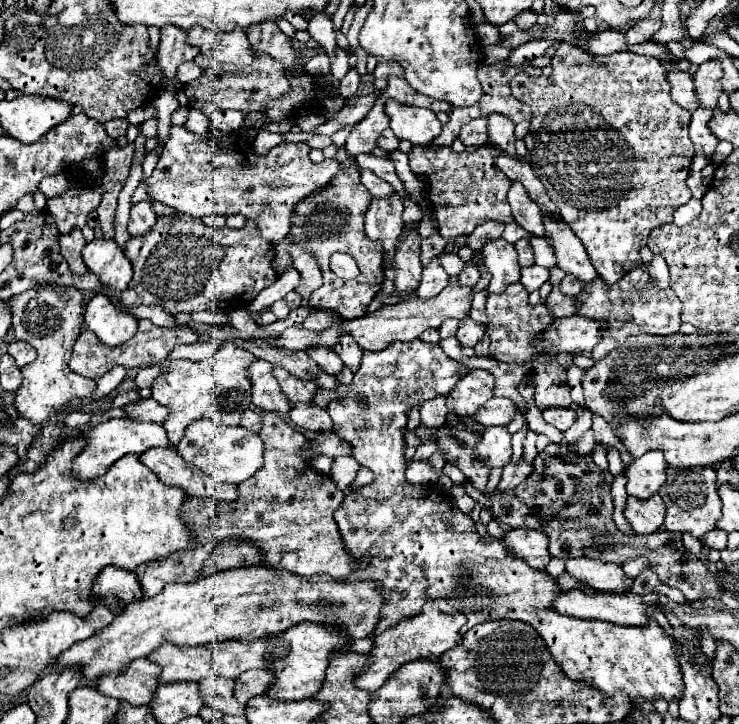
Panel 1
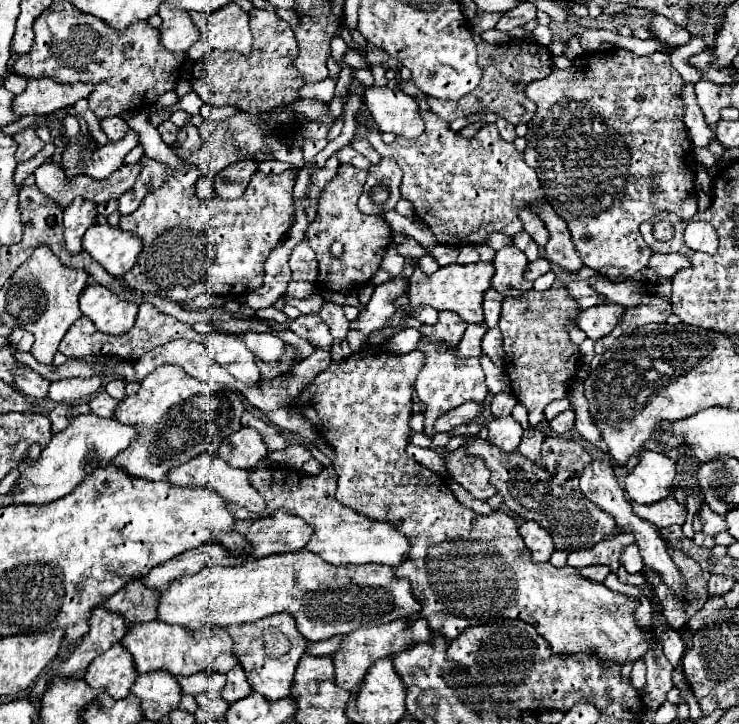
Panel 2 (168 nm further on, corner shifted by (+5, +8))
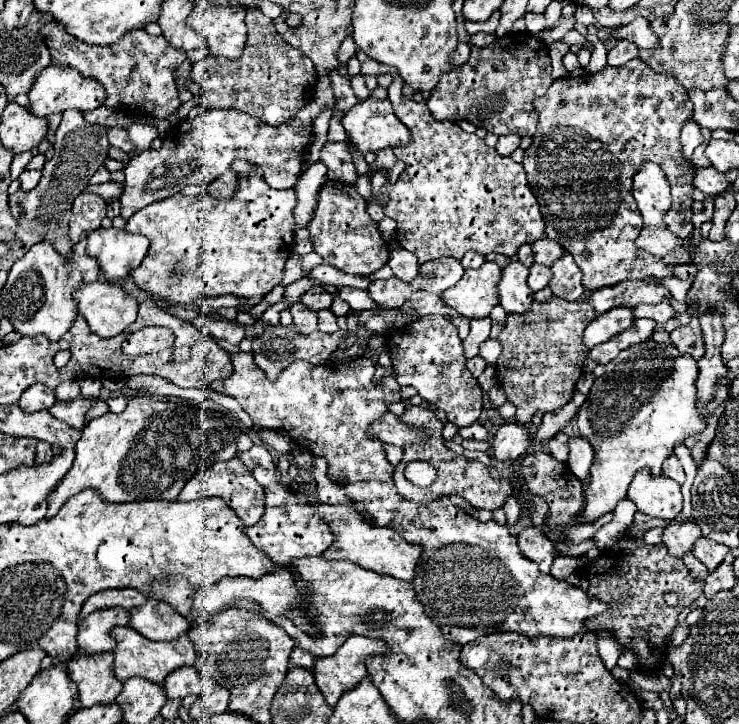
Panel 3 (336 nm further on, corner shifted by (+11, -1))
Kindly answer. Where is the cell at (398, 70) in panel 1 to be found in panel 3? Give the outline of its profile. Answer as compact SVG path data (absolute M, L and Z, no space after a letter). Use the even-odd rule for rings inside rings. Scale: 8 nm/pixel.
M358 52L358 60L360 60L360 66L362 66L362 70L360 70L360 74L362 74L362 76L366 76L366 74L374 74L374 76L378 76L378 74L384 74L384 72L390 72L392 76L396 74L396 70L394 70L394 68L384 66L384 64L380 64L380 62L372 60L372 58L370 58L370 56L366 56L364 52Z

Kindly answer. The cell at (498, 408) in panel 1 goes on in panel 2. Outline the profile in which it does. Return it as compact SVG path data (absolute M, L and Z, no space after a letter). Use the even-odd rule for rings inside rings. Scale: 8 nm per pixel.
M476 401L464 403L464 405L460 405L460 407L444 413L444 415L440 415L440 417L436 419L436 423L434 423L434 429L436 429L436 433L450 431L450 429L454 429L454 427L458 427L458 425L470 423L472 419L484 415L486 411L488 411L486 403L476 403Z

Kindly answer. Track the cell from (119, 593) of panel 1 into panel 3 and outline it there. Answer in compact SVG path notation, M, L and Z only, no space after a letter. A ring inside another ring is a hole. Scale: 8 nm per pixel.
M148 600L148 604L131 609L130 626L142 636L146 636L148 640L176 640L178 636L186 634L192 628L192 624L184 616L180 616L170 604L162 600Z

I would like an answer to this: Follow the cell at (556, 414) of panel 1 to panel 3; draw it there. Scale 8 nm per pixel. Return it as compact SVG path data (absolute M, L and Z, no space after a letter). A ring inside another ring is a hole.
M558 432L550 442L548 442L548 450L550 450L550 456L562 464L566 464L568 460L568 440L570 436L564 434L564 432Z

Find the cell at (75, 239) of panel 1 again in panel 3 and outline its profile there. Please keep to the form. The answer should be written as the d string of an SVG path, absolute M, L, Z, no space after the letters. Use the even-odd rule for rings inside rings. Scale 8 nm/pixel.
M82 192L74 200L72 218L70 218L70 240L76 244L82 234L100 228L102 218L106 216L106 202L92 192Z

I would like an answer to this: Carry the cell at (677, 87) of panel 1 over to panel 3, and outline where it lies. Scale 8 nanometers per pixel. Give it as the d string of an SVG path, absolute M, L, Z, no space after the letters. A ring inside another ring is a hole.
M700 144L700 146L694 150L694 154L692 154L692 164L694 164L696 168L708 168L708 166L710 166L710 160L706 158L704 148L706 148L706 144Z

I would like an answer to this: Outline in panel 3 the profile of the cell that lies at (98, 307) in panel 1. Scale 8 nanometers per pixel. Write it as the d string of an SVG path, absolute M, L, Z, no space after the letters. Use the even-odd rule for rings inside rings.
M82 282L74 290L74 298L90 330L102 338L120 334L138 314L138 300L126 294L118 282Z

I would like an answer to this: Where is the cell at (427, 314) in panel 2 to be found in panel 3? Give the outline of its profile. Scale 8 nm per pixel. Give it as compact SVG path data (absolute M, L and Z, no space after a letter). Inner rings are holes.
M338 286L338 296L342 300L346 300L350 304L352 310L364 310L364 308L372 308L372 300L368 300L366 290L356 290L356 288L348 288L348 286Z

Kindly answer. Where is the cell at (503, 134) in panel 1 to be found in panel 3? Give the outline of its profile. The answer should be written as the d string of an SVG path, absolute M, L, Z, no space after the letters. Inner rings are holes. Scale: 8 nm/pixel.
M516 134L500 136L500 138L498 138L498 144L496 144L496 152L498 152L500 156L510 156L518 146L520 146L520 136L516 136Z

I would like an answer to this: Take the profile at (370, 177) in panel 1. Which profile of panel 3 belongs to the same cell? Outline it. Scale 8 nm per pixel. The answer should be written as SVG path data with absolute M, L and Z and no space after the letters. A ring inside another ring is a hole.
M326 142L320 152L320 162L328 168L326 176L330 180L354 184L358 178L358 174L354 170L352 154L348 152L346 142Z

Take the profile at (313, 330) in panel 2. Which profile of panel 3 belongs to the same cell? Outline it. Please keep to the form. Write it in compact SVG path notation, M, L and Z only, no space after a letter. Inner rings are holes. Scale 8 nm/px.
M300 300L290 306L290 312L292 312L292 316L294 316L296 328L298 328L302 334L312 334L312 332L318 330L318 328L316 328L316 322L318 322L316 312L310 310L308 306L304 306Z

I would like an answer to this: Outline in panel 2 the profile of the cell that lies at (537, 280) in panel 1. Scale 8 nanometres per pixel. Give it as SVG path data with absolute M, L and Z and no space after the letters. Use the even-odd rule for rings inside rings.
M538 257L536 261L532 261L532 263L526 265L524 277L526 277L528 281L536 281L540 275L544 275L544 273L548 273L548 271L550 271L550 261L548 261L546 257Z

